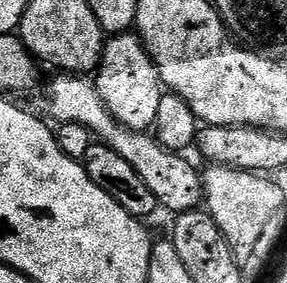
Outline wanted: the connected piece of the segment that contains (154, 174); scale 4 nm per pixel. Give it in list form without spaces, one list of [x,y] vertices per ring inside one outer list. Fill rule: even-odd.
[[[56,74],[56,77],[48,84],[48,112],[60,124],[81,124],[92,131],[93,137],[99,143],[110,146],[114,150],[118,150],[118,154],[122,154],[122,158],[126,158],[126,162],[130,162],[130,166],[134,166],[134,170],[138,170],[142,174],[142,182],[146,182],[147,188],[153,192],[157,205],[161,209],[164,208],[171,214],[192,214],[196,207],[204,204],[204,177],[201,169],[196,169],[187,155],[179,152],[172,152],[159,143],[155,135],[148,132],[135,132],[120,123],[115,116],[110,114],[110,110],[102,102],[102,98],[98,94],[95,83],[91,79],[85,78],[80,74]]]

